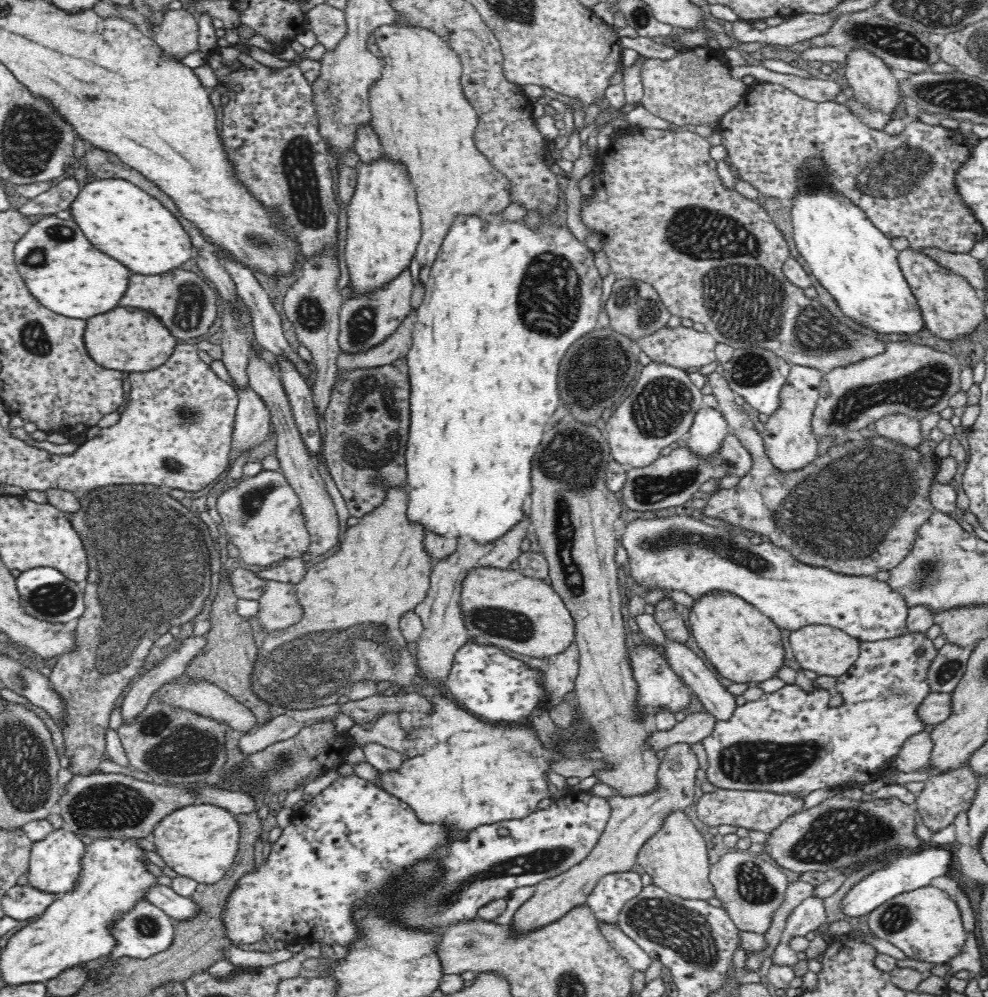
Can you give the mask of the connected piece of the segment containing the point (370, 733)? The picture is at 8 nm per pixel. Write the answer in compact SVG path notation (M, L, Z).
M394 711L380 713L370 730L357 730L356 740L359 745L374 741L392 750L406 751L403 744L405 731L400 727L398 714Z

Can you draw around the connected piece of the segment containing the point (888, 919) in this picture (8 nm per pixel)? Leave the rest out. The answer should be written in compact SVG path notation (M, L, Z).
M933 885L893 896L870 913L868 926L877 937L898 946L908 959L940 965L952 960L966 940L958 906L948 893Z

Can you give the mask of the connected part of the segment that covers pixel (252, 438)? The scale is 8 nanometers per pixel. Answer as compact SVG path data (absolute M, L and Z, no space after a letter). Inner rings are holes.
M222 359L213 360L210 367L219 378L232 385L238 395L238 406L234 416L236 424L229 454L229 458L236 459L246 448L257 446L271 437L272 413L270 406L266 405L266 401L258 392L252 390L249 384L240 386L235 383ZM238 448L240 451L236 453Z

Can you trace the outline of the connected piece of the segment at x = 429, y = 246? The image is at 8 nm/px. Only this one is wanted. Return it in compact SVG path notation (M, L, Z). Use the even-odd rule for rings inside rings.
M392 22L390 24L383 24L382 27L376 28L374 32L374 46L378 48L378 57L382 60L384 64L384 70L380 74L380 79L376 80L375 84L372 84L370 88L370 105L371 105L371 119L369 122L376 132L376 135L381 141L383 147L383 152L385 156L391 160L391 162L399 162L403 164L405 170L409 174L409 180L413 184L417 198L417 206L419 207L419 213L421 214L421 229L422 235L419 238L418 247L416 247L415 256L420 262L420 266L427 264L431 266L435 262L436 255L439 254L440 247L442 247L443 240L447 236L447 232L452 227L456 216L468 216L476 215L479 218L483 218L485 222L491 222L492 219L498 218L501 215L503 210L511 203L509 198L509 180L505 178L504 175L500 174L500 171L496 170L496 167L492 166L492 163L489 162L484 155L478 150L478 147L474 143L475 128L477 127L478 115L472 106L472 103L468 102L464 96L463 87L461 86L461 77L463 76L463 68L460 65L460 57L456 54L456 51L452 50L440 36L436 35L434 32L429 31L428 28L420 27L408 27L408 24L396 24ZM488 174L494 174L496 181L486 182L484 176Z

